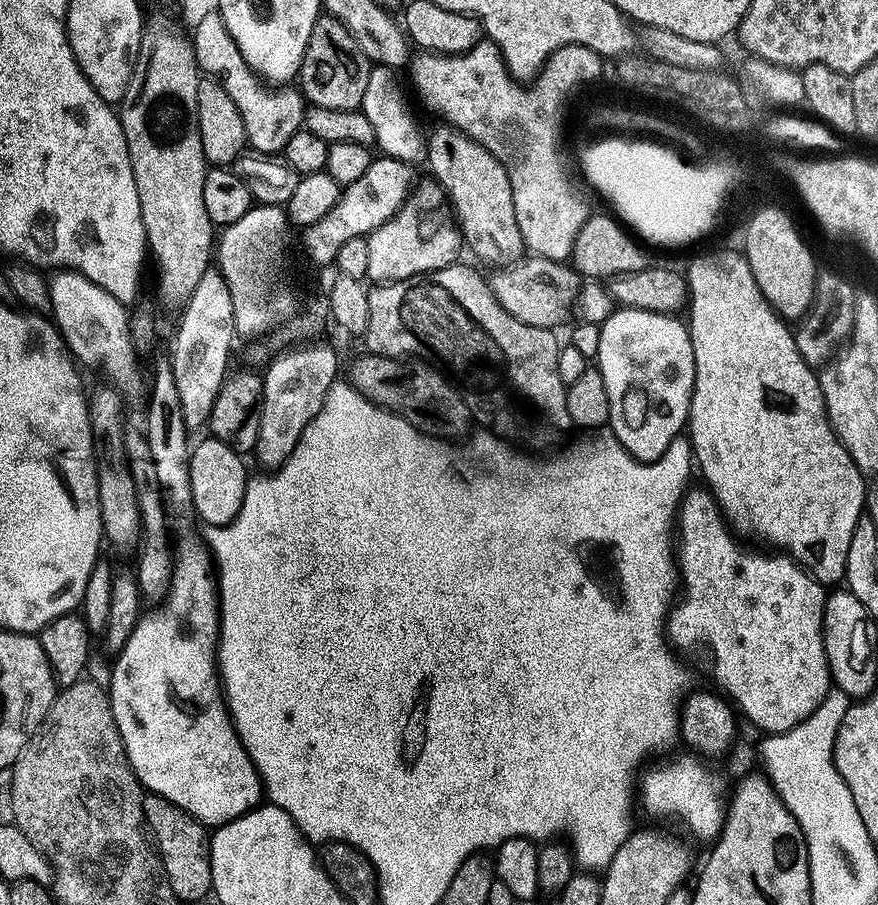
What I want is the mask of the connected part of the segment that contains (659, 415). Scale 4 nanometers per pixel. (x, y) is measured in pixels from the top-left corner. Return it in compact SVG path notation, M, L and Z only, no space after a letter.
M620 306L600 325L600 333L602 338L598 342L595 363L602 374L602 382L606 382L606 395L610 397L607 427L634 459L654 461L666 451L674 437L685 431L688 422L694 390L694 346L687 323L675 315L663 316Z

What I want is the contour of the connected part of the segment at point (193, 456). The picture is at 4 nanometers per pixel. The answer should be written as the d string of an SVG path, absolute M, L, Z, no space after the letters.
M205 438L204 441L201 442L200 445L193 447L191 449L188 465L190 466L190 494L192 495L192 506L191 511L193 513L197 512L198 515L201 516L202 519L205 520L205 525L208 526L223 526L229 524L234 517L238 514L238 510L242 510L242 502L244 501L244 495L246 494L246 486L248 485L250 479L250 472L247 472L244 469L244 460L245 457L241 455L241 453L234 451L230 446L226 446L226 442L218 442L217 440L211 438Z

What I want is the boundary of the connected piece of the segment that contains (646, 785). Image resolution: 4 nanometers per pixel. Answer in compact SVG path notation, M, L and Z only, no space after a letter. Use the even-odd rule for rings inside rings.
M692 754L685 755L678 757L677 760L668 760L657 768L649 767L639 781L638 800L639 803L640 800L644 803L644 808L650 815L673 816L688 827L690 835L712 842L724 829L726 815L724 780L718 773L711 772L703 759Z

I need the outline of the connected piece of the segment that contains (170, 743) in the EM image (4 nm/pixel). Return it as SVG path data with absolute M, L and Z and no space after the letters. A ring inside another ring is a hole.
M184 536L180 541L175 541L172 579L168 584L167 593L163 597L162 602L155 605L157 608L153 612L145 611L141 615L140 620L134 626L134 630L126 642L126 646L122 646L122 650L115 657L116 665L112 668L110 699L112 709L114 710L114 722L118 726L118 734L122 734L122 742L128 755L128 761L134 770L134 774L140 780L141 788L147 790L153 796L161 796L170 802L174 802L174 806L186 810L194 819L199 820L205 826L219 826L221 824L229 824L230 821L244 816L261 803L262 781L256 772L256 767L252 764L252 759L246 754L246 750L238 738L236 728L232 725L232 718L228 714L228 706L224 702L224 693L216 663L216 646L220 638L218 584L212 577L214 564L210 559L209 549L201 541L200 544L192 536Z

